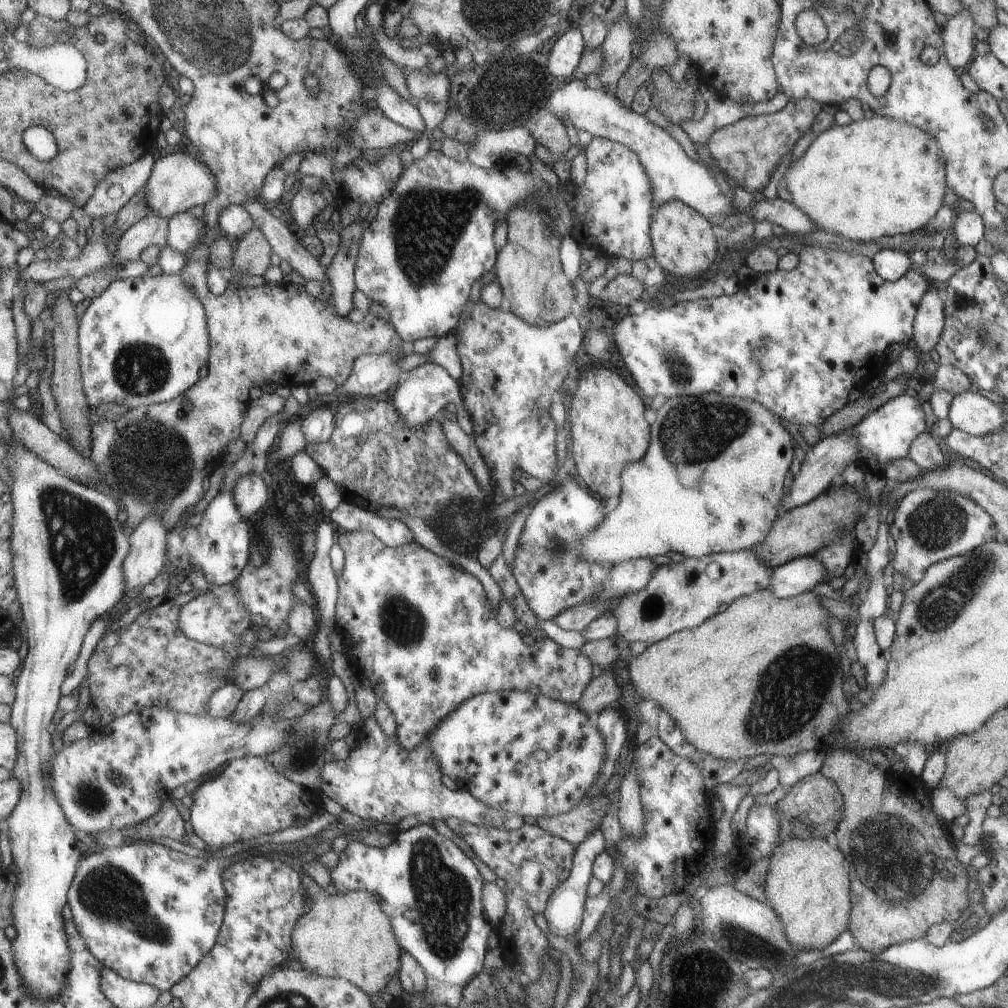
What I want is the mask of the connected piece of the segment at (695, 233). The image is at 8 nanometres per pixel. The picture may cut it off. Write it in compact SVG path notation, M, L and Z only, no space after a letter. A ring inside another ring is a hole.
M677 200L661 204L650 215L649 240L653 248L652 256L663 272L677 278L689 278L694 282L700 280L697 276L701 276L711 266L717 254L714 233L715 230L711 230L707 219Z

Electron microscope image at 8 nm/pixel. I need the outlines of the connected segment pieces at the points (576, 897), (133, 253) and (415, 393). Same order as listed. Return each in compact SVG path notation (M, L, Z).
M600 827L593 828L586 836L580 845L574 846L572 868L570 869L569 877L561 882L551 892L549 899L546 901L546 906L542 911L545 921L547 921L547 930L555 936L562 936L565 938L575 935L582 922L582 910L584 908L586 899L586 889L591 878L591 864L593 858L596 858L602 851L607 848L603 841L603 836L600 832Z
M147 214L142 220L135 222L125 230L122 237L116 239L117 250L115 262L125 266L125 262L139 260L140 253L145 248L156 245L165 247L167 236L167 222L157 214Z
M424 363L404 374L404 377L395 387L392 402L396 414L403 420L404 426L409 428L419 428L421 424L437 417L439 413L444 411L444 407L451 403L455 407L456 424L460 430L463 430L467 435L471 435L473 432L471 418L463 408L460 385L457 381L453 381L451 376L437 364Z

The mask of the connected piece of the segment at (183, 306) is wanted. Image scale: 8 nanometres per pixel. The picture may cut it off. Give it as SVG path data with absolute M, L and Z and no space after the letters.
M157 274L117 279L104 294L91 301L80 320L81 370L91 407L109 403L125 409L169 401L196 385L208 363L208 324L204 306L185 286L180 274Z

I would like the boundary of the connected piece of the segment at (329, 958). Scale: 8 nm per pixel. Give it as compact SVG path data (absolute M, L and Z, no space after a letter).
M318 887L309 890L309 898L309 911L297 918L296 927L292 931L293 958L301 963L301 968L323 978L343 978L369 996L385 988L389 978L400 968L399 944L396 943L389 918L381 912L375 896L365 891L331 894L329 890Z

